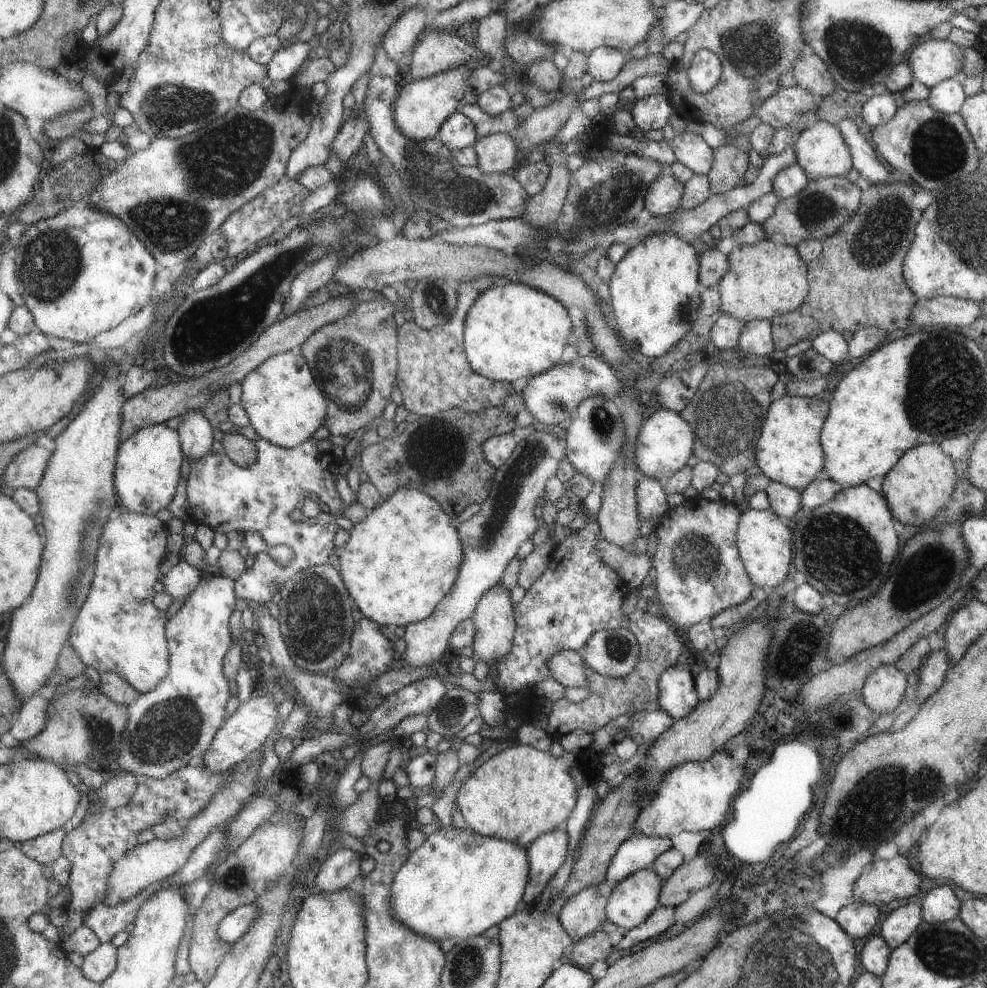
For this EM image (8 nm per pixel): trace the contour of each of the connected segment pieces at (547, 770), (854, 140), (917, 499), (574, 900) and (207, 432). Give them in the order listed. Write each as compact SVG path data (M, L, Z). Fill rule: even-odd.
M515 743L476 768L462 784L456 802L461 806L469 828L476 834L508 840L527 848L542 834L565 824L576 806L579 793L568 771L575 764L575 753L565 752L557 758L549 751Z
M842 120L837 127L842 133L844 144L851 154L853 168L870 184L888 184L889 172L878 160L876 149L868 142L852 120Z
M922 443L907 450L883 477L882 494L890 514L901 524L921 528L950 502L957 483L953 460L936 443Z
M604 880L596 886L583 888L566 900L560 910L558 920L566 934L574 942L582 940L588 934L601 930L606 918L606 905L610 900L613 887Z
M188 410L179 426L184 454L189 462L200 460L214 452L214 426L202 410Z

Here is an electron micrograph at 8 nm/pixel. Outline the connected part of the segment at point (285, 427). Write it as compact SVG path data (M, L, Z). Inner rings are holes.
M298 350L284 351L261 364L243 384L241 403L250 415L253 428L262 439L296 448L314 439L314 434L327 423L328 396L316 380L307 356Z

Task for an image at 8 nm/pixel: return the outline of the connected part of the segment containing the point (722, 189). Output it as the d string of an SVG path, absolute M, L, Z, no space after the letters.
M724 144L713 149L712 168L706 174L711 194L722 194L736 188L750 165L748 153L736 146Z

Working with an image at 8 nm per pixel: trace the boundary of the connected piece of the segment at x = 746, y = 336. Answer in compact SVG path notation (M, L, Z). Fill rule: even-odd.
M756 319L745 323L738 338L736 349L742 354L770 356L774 352L771 320Z

